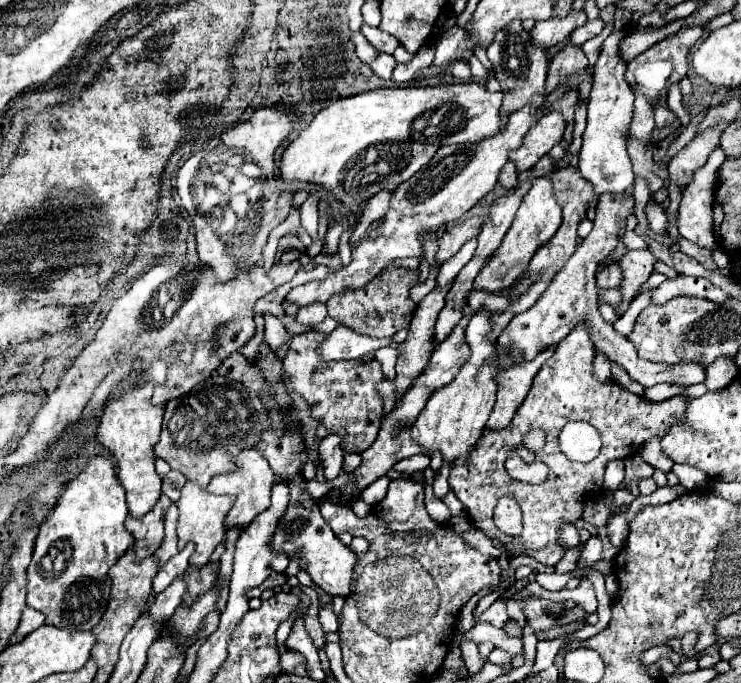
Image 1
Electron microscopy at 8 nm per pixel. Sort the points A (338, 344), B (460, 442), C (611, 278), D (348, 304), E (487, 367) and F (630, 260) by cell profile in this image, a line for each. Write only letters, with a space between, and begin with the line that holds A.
A
B E
C
D
F

